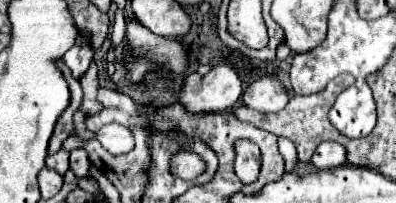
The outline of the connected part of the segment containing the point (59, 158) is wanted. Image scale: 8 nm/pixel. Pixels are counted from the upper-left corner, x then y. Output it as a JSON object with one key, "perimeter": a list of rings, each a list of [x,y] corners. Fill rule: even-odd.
{"perimeter":[[[60,149],[58,153],[48,155],[48,157],[46,157],[46,167],[48,167],[48,169],[54,169],[54,171],[60,173],[60,175],[64,175],[64,173],[68,171],[68,151]]]}

